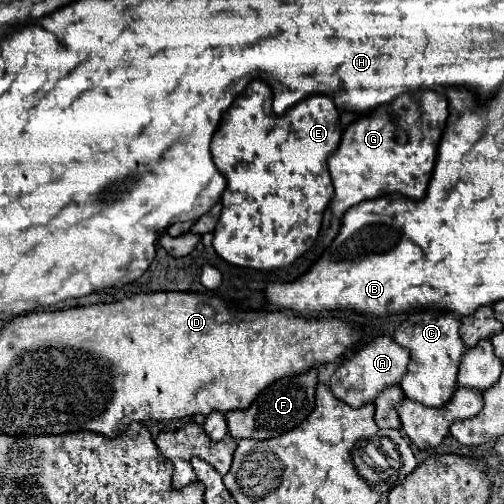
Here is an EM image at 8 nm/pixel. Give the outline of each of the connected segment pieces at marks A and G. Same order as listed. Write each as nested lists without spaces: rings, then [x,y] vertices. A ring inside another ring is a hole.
[[[380,335],[370,343],[366,343],[364,347],[360,347],[352,357],[344,359],[336,367],[330,379],[330,389],[340,401],[346,401],[352,407],[368,405],[378,397],[382,389],[398,385],[402,381],[402,377],[406,375],[408,359],[410,355],[406,353],[406,349],[402,349],[390,335]]]
[[[430,91],[422,93],[418,101],[414,101],[414,97],[398,97],[390,109],[386,105],[386,109],[378,109],[374,117],[358,117],[354,123],[350,123],[342,133],[338,149],[328,159],[328,169],[334,181],[334,197],[330,201],[332,213],[342,217],[352,205],[390,193],[400,193],[414,201],[424,197],[446,119],[446,95],[440,91]],[[396,131],[404,131],[408,141],[398,143]]]

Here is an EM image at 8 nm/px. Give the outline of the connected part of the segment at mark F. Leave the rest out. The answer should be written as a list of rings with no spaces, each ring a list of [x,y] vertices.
[[[310,369],[300,375],[284,377],[272,383],[254,399],[254,403],[248,409],[226,413],[230,435],[234,439],[270,439],[298,427],[312,413],[316,405],[316,385],[318,385],[316,369]]]

